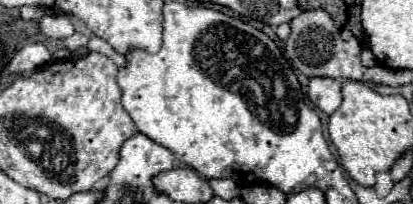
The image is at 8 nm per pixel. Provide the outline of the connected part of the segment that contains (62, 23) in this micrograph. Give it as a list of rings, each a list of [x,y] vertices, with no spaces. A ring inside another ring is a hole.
[[[43,16],[39,20],[39,26],[45,36],[57,38],[57,40],[69,38],[75,32],[75,28],[67,16]]]

